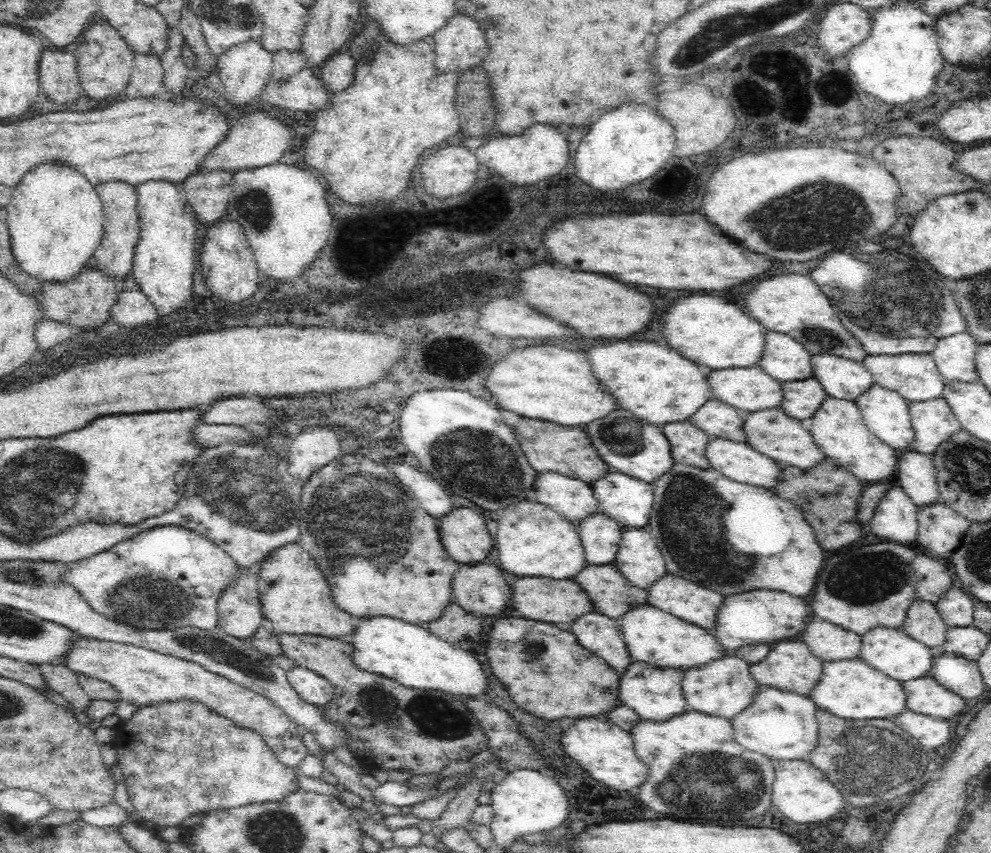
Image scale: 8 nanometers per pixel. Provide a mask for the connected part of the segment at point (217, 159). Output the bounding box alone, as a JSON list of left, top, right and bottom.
[199,108,294,171]

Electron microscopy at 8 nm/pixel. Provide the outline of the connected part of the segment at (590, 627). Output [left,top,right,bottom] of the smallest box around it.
[569,612,632,675]

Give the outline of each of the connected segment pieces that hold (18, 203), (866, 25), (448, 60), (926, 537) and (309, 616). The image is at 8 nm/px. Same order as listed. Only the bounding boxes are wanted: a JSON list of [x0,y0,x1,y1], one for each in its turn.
[[5,159,104,282],[818,2,870,56],[433,13,489,73],[916,502,970,560],[258,542,356,639]]

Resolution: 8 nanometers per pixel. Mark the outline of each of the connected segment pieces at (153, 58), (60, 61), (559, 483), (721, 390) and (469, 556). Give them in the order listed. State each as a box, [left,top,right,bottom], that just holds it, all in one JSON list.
[[129,51,163,97],[38,47,81,104],[534,471,600,524],[706,367,783,414],[436,506,494,565]]

